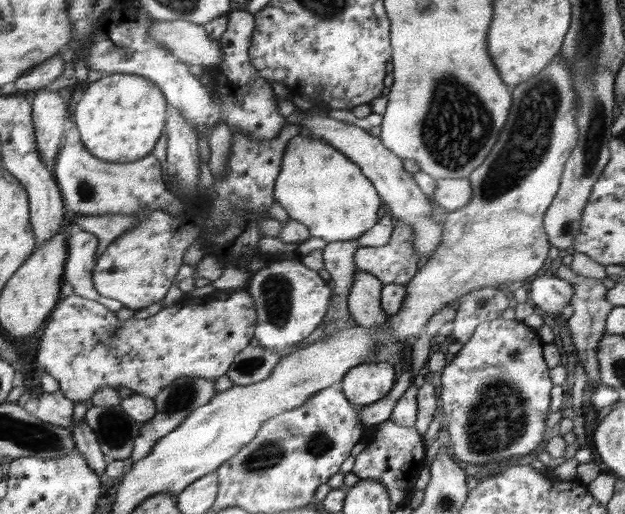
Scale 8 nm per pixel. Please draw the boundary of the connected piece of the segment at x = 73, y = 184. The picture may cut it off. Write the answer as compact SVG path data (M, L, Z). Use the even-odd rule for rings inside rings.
M81 141L66 142L53 168L57 184L64 195L64 204L74 213L83 216L134 214L146 208L164 210L174 217L186 213L189 204L172 191L166 191L162 167L153 153L141 160L119 164L107 162L88 151Z

